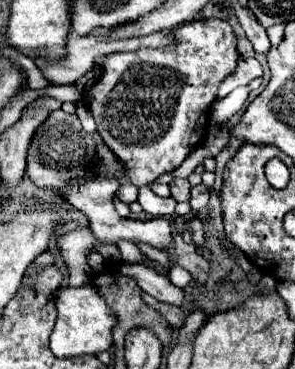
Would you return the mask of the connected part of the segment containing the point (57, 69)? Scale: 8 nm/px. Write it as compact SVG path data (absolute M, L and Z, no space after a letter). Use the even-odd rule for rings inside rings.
M99 27L85 37L79 37L79 35L71 33L69 39L67 39L67 59L59 59L59 63L43 63L43 59L35 59L35 65L41 69L43 77L49 81L49 85L71 85L77 79L81 79L87 71L91 71L95 61L101 59L103 55L111 55L115 51L135 51L135 49L141 49L141 47L167 47L173 41L171 35L169 35L169 29L167 31L157 31L157 33L151 33L151 35L145 35L145 37L133 37L133 39L123 39L123 41L103 41L103 35L107 35L107 31L111 31L111 29Z

